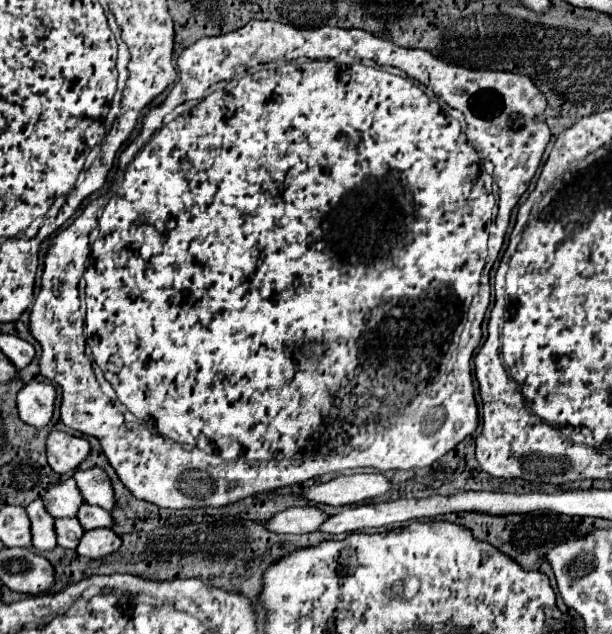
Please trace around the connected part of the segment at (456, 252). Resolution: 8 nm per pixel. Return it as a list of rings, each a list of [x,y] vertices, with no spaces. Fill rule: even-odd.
[[[251,20],[251,21],[250,21],[250,22],[248,22],[248,23],[247,23],[247,24],[246,24],[246,26],[242,26],[242,28],[240,28],[240,30],[236,30],[236,32],[232,32],[232,34],[224,34],[224,36],[214,36],[214,38],[204,38],[204,40],[198,40],[198,42],[194,42],[194,44],[192,44],[192,46],[188,46],[188,48],[186,48],[186,50],[184,50],[184,52],[182,52],[182,54],[180,54],[180,58],[178,58],[178,62],[176,62],[176,64],[178,64],[178,82],[176,82],[176,86],[174,86],[174,88],[172,88],[172,90],[170,90],[170,94],[168,94],[168,96],[166,96],[166,100],[164,100],[164,102],[162,102],[162,104],[160,104],[160,106],[158,106],[158,108],[152,108],[152,110],[150,110],[150,112],[148,112],[148,114],[146,114],[146,116],[144,116],[144,118],[142,118],[142,130],[141,130],[141,131],[140,131],[140,133],[139,133],[139,135],[138,135],[138,136],[137,136],[137,137],[136,137],[136,138],[135,138],[135,139],[134,139],[134,140],[133,140],[133,141],[132,141],[132,143],[131,143],[131,144],[130,144],[130,145],[129,145],[129,146],[128,146],[128,147],[127,147],[127,148],[126,148],[126,149],[125,149],[125,150],[124,150],[124,151],[123,151],[123,152],[122,152],[122,153],[121,153],[121,154],[120,154],[120,156],[119,156],[119,163],[118,163],[118,165],[126,165],[126,172],[124,172],[124,180],[122,180],[122,184],[120,184],[120,188],[118,188],[118,192],[116,192],[116,194],[114,194],[114,196],[112,196],[112,198],[110,198],[110,200],[109,200],[109,195],[108,195],[108,194],[105,194],[105,195],[101,195],[101,196],[99,196],[99,197],[98,197],[98,198],[96,198],[96,200],[92,200],[92,202],[88,202],[88,204],[86,204],[86,208],[84,208],[84,210],[82,210],[82,214],[80,214],[80,216],[78,216],[78,218],[76,218],[76,220],[74,220],[74,222],[72,222],[72,224],[70,224],[70,226],[68,226],[68,228],[64,228],[64,230],[62,230],[62,232],[58,232],[58,234],[56,234],[56,236],[54,236],[54,238],[52,238],[52,242],[50,242],[50,246],[48,246],[48,250],[46,250],[46,258],[44,258],[44,272],[42,272],[42,284],[40,284],[40,292],[38,292],[38,296],[36,296],[36,302],[34,302],[34,306],[32,306],[32,312],[30,312],[30,324],[28,324],[28,330],[30,330],[30,334],[32,334],[32,336],[34,336],[34,338],[36,338],[36,340],[38,340],[38,342],[40,342],[40,346],[42,346],[42,352],[40,352],[40,358],[38,358],[38,366],[40,366],[40,374],[42,374],[42,376],[44,376],[44,378],[48,378],[48,380],[52,380],[52,382],[54,382],[54,384],[58,384],[58,386],[60,386],[60,390],[62,390],[62,404],[60,404],[60,420],[62,420],[62,422],[64,422],[64,424],[66,424],[66,426],[68,426],[68,428],[72,428],[72,430],[76,430],[76,432],[80,432],[80,434],[84,434],[84,436],[94,436],[94,438],[98,438],[98,440],[100,440],[100,446],[102,446],[102,452],[104,452],[104,456],[106,456],[106,458],[108,458],[108,462],[110,462],[110,466],[112,466],[112,468],[114,468],[114,470],[116,470],[116,474],[118,474],[118,480],[120,480],[120,482],[122,482],[122,484],[124,484],[124,486],[126,486],[126,488],[128,488],[128,490],[130,490],[130,492],[132,492],[132,494],[134,494],[134,496],[136,496],[136,498],[138,498],[138,500],[146,500],[146,502],[150,502],[150,504],[156,504],[156,506],[162,506],[162,508],[172,508],[172,510],[180,510],[180,508],[202,508],[202,506],[226,506],[226,504],[232,504],[232,502],[238,502],[238,500],[242,500],[242,498],[246,498],[246,496],[254,496],[254,494],[260,494],[260,492],[264,492],[264,490],[276,490],[276,488],[280,488],[280,486],[292,486],[292,484],[302,484],[302,482],[306,482],[306,480],[310,480],[310,478],[316,478],[316,476],[322,476],[322,474],[326,474],[326,472],[342,472],[342,470],[346,470],[346,468],[362,468],[362,466],[370,466],[370,468],[376,468],[376,470],[382,470],[382,472],[384,472],[384,470],[412,470],[412,468],[426,468],[426,466],[430,466],[430,464],[434,464],[434,462],[436,462],[436,460],[438,460],[438,458],[442,458],[442,456],[444,456],[444,454],[446,454],[446,452],[450,452],[450,450],[452,450],[452,448],[454,448],[454,446],[456,446],[456,444],[458,444],[458,442],[462,442],[462,440],[464,440],[464,438],[466,438],[466,436],[468,436],[468,434],[472,434],[472,432],[474,432],[474,430],[476,430],[476,426],[478,426],[478,408],[476,408],[476,402],[474,402],[474,388],[472,388],[472,375],[471,375],[471,364],[470,364],[470,363],[471,363],[471,361],[472,361],[472,358],[473,358],[473,354],[474,354],[474,351],[475,351],[475,350],[474,350],[474,349],[476,349],[476,348],[477,348],[477,347],[478,347],[478,346],[479,346],[479,344],[480,344],[480,338],[482,338],[482,330],[480,330],[480,326],[482,326],[482,320],[484,320],[484,314],[486,314],[486,308],[488,308],[488,304],[490,304],[490,297],[491,297],[491,290],[490,290],[490,283],[489,283],[489,279],[490,279],[490,277],[489,277],[489,273],[488,273],[488,271],[485,271],[485,272],[484,272],[484,273],[483,273],[483,274],[482,274],[482,268],[484,268],[484,264],[486,264],[486,266],[485,266],[485,268],[492,268],[492,266],[493,266],[493,264],[494,264],[494,260],[496,260],[496,256],[498,256],[498,252],[500,252],[500,248],[502,248],[502,242],[504,242],[504,234],[506,234],[506,228],[508,228],[508,222],[510,222],[510,212],[512,212],[512,208],[514,208],[514,206],[516,206],[516,204],[518,204],[518,200],[520,200],[520,198],[522,198],[522,194],[524,194],[524,192],[526,192],[526,190],[528,190],[528,186],[530,186],[530,180],[532,180],[532,176],[534,176],[534,172],[536,172],[536,170],[538,170],[538,166],[540,166],[540,160],[542,160],[542,154],[544,154],[544,148],[546,148],[546,144],[548,144],[548,140],[550,140],[550,130],[548,130],[548,126],[546,126],[546,122],[544,122],[544,120],[546,120],[546,100],[544,100],[544,96],[542,96],[542,92],[540,92],[540,90],[538,90],[538,88],[536,88],[536,86],[534,86],[534,82],[532,82],[532,80],[530,80],[530,78],[528,78],[528,76],[522,76],[522,74],[512,74],[512,72],[496,72],[496,70],[468,70],[468,68],[462,68],[462,66],[456,66],[456,64],[448,64],[448,62],[444,62],[444,60],[440,60],[440,58],[434,58],[434,56],[432,56],[432,54],[430,54],[430,52],[426,52],[426,50],[412,50],[412,48],[400,48],[400,46],[396,46],[396,44],[394,44],[394,42],[388,42],[388,40],[382,40],[382,38],[376,38],[376,36],[372,36],[372,34],[370,34],[370,32],[364,32],[364,30],[362,30],[362,29],[357,29],[357,28],[352,28],[352,29],[344,29],[344,28],[340,28],[340,27],[338,27],[338,26],[328,26],[328,24],[322,24],[322,25],[320,25],[320,26],[318,26],[318,27],[317,27],[317,29],[316,29],[316,28],[309,28],[309,30],[308,30],[308,29],[305,29],[305,28],[292,28],[292,26],[290,26],[290,24],[283,24],[283,23],[281,23],[281,22],[275,22],[275,21],[271,21],[271,20]],[[444,102],[446,102],[446,104],[448,104],[448,106],[450,106],[450,108],[456,108],[456,110],[460,110],[460,112],[462,112],[462,114],[464,114],[464,118],[466,118],[466,136],[468,136],[468,140],[466,140],[466,136],[464,136],[464,132],[462,132],[462,128],[460,128],[460,122],[458,122],[458,120],[456,120],[456,118],[452,118],[452,116],[450,116],[450,112],[448,112],[448,108],[446,108],[446,104],[444,104]],[[176,110],[180,110],[180,112],[178,112],[178,116],[174,116],[174,118],[172,118],[172,120],[170,120],[170,122],[166,122],[166,124],[164,124],[164,116],[168,116],[168,114],[172,114],[172,112],[176,112]],[[474,146],[476,146],[476,150],[478,150],[478,152],[480,152],[480,154],[484,154],[484,158],[486,158],[486,160],[490,160],[490,162],[492,162],[492,164],[494,164],[494,172],[492,172],[492,178],[494,178],[494,182],[496,182],[496,184],[498,184],[498,196],[499,196],[499,199],[498,199],[498,201],[497,201],[497,205],[498,205],[498,210],[497,210],[497,212],[496,212],[496,216],[495,216],[495,218],[494,218],[494,220],[493,220],[493,221],[492,221],[492,224],[491,224],[491,226],[490,226],[490,240],[488,240],[488,232],[486,232],[486,228],[488,228],[488,224],[490,224],[490,218],[492,218],[492,208],[494,208],[494,196],[492,196],[492,180],[490,180],[490,176],[488,176],[488,174],[486,174],[486,172],[484,172],[484,166],[482,166],[482,160],[480,160],[480,156],[478,156],[478,152],[476,152],[476,150],[474,150]],[[97,226],[98,226],[98,230],[100,230],[100,234],[98,234],[98,238],[96,238],[96,242],[94,242],[94,244],[92,244],[92,252],[90,252],[90,258],[88,258],[88,232],[92,232],[92,230],[93,230],[93,229],[94,229],[94,228],[96,228],[96,227],[97,227]],[[472,311],[474,311],[474,312],[475,312],[475,319],[474,319],[474,320],[473,320],[473,322],[472,322],[472,323],[471,323],[471,325],[470,325],[470,320],[469,320],[469,319],[467,319],[467,321],[466,321],[466,312],[467,312],[467,316],[468,316],[468,315],[469,315],[469,313],[470,313],[470,312],[472,312]],[[85,314],[86,314],[86,332],[88,332],[88,346],[90,346],[90,350],[92,350],[92,358],[94,358],[94,362],[96,362],[96,363],[94,363],[94,364],[93,364],[93,361],[92,361],[92,360],[90,360],[90,359],[91,359],[91,358],[90,358],[90,357],[89,357],[89,356],[88,356],[88,354],[86,354],[86,336],[84,336],[84,319],[85,319]],[[462,330],[466,330],[466,332],[468,332],[468,333],[466,333],[466,335],[469,335],[469,336],[468,336],[468,337],[470,337],[470,338],[468,338],[468,343],[467,343],[467,344],[466,344],[466,346],[465,346],[465,347],[464,347],[464,348],[462,348],[462,349],[461,349],[461,350],[460,350],[460,351],[459,351],[459,353],[458,353],[458,354],[457,354],[457,356],[456,356],[456,352],[458,352],[458,340],[460,340],[460,334],[462,334]],[[416,376],[420,376],[420,380],[424,380],[424,376],[428,376],[428,380],[430,380],[430,386],[428,386],[428,388],[426,388],[426,386],[424,386],[424,382],[422,382],[422,388],[420,388],[420,386],[418,386],[418,382],[412,382],[412,380],[416,380]]]

